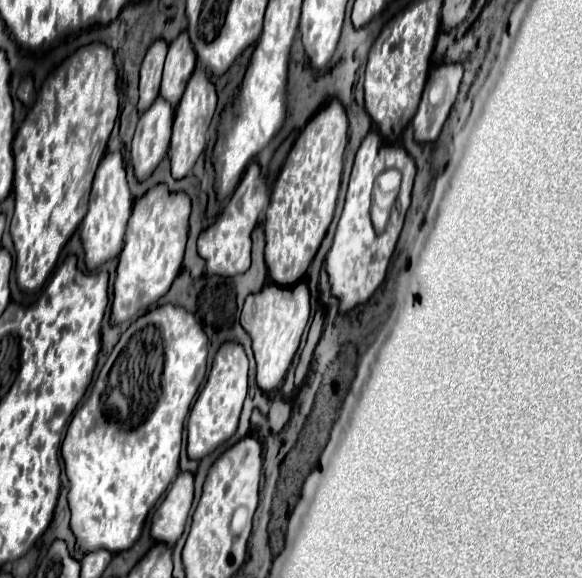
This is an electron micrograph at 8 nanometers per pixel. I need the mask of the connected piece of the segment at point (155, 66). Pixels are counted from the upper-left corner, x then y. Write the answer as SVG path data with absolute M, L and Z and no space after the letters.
M156 40L146 52L146 58L144 58L142 68L140 68L140 102L138 102L138 112L148 110L148 106L152 106L152 102L158 98L166 52L168 52L168 44L164 40Z

